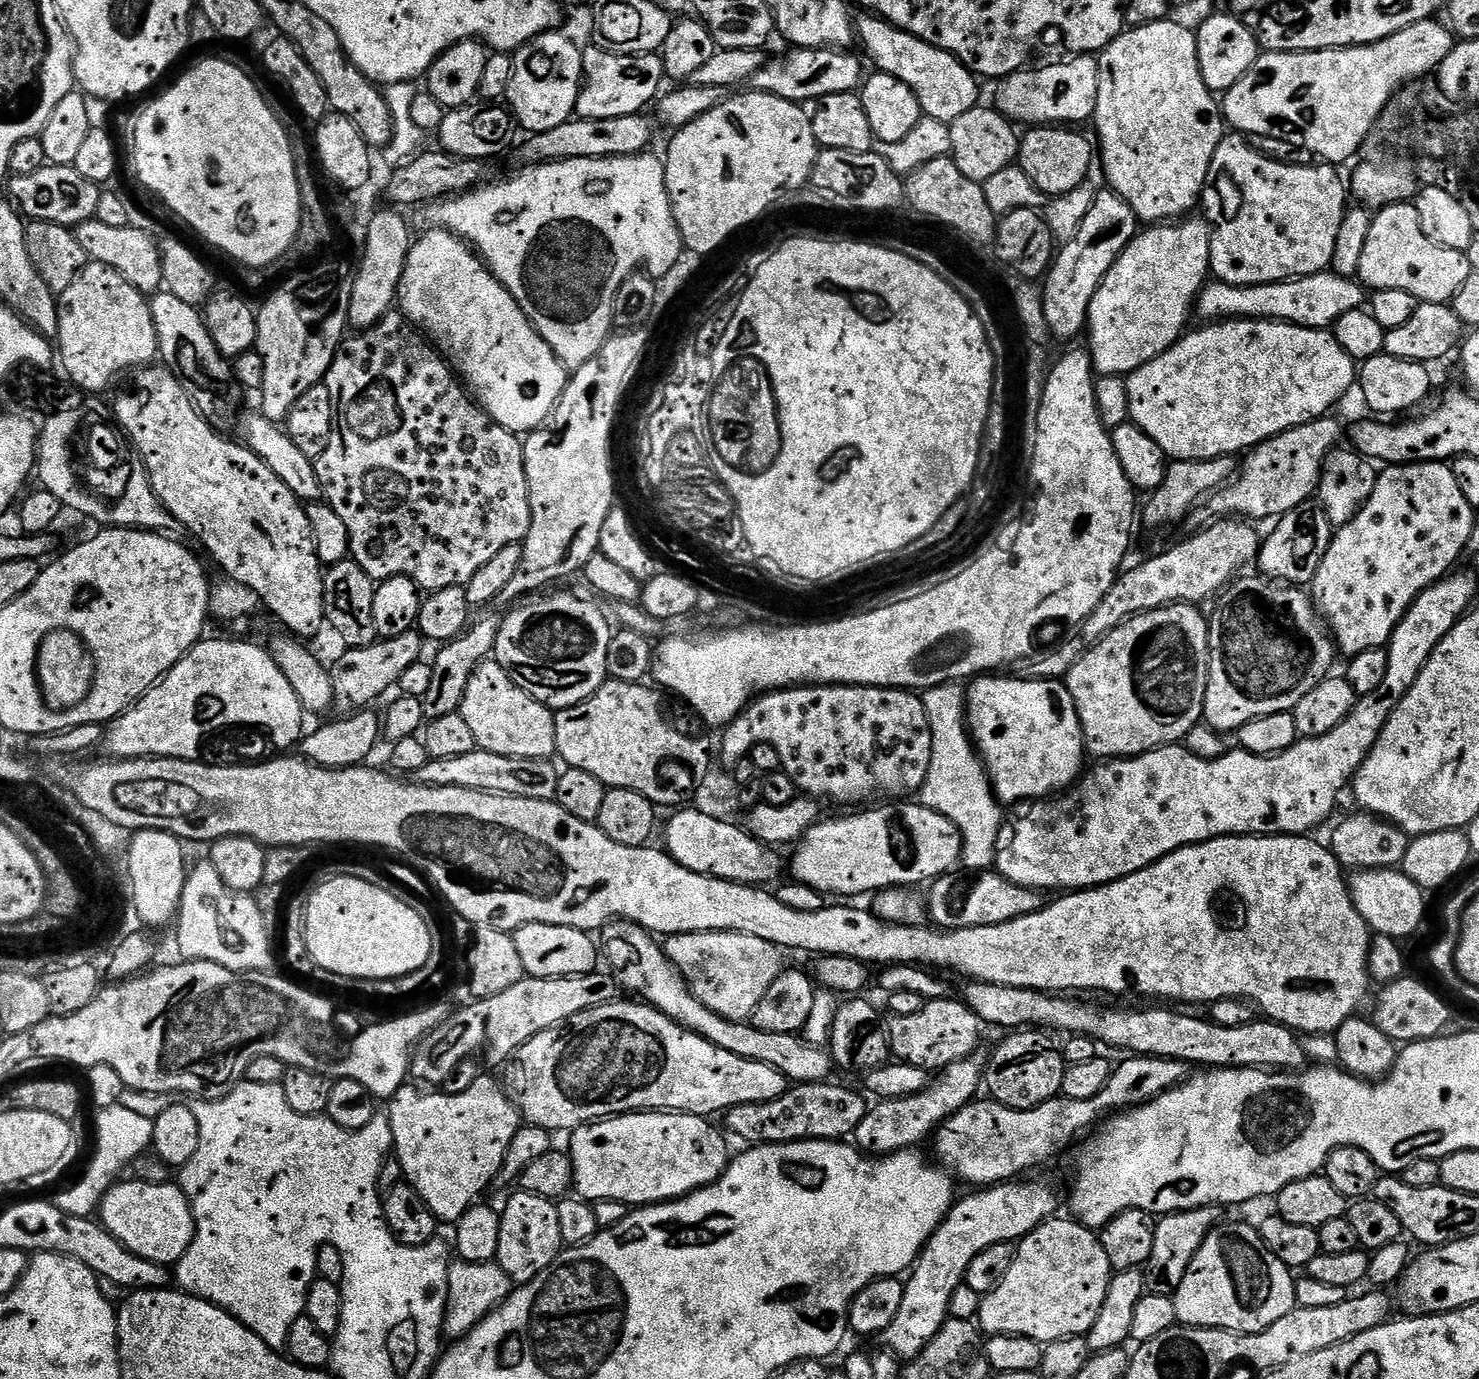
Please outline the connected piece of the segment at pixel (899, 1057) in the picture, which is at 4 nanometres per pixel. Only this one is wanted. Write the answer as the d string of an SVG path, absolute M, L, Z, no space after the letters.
M945 998L924 1003L918 1014L892 1016L887 1021L886 1031L890 1052L897 1061L925 1068L929 1074L939 1073L954 1062L973 1055L980 1044L982 1021L970 1010L963 999Z

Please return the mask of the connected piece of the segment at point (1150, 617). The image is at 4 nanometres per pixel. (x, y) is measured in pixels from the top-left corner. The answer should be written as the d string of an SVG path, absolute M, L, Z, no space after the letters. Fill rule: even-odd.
M1168 604L1164 608L1155 608L1149 612L1140 612L1131 616L1125 624L1119 624L1113 632L1107 632L1098 643L1087 649L1088 653L1077 655L1072 669L1068 671L1066 683L1070 690L1070 698L1074 698L1076 713L1084 731L1084 746L1089 757L1097 756L1100 762L1123 760L1130 756L1141 756L1143 752L1153 752L1156 748L1176 746L1195 724L1201 723L1204 714L1204 699L1208 685L1208 626L1209 617L1200 613L1195 604Z

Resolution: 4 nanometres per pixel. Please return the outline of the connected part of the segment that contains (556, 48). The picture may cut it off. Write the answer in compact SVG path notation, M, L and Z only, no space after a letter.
M564 30L543 32L516 49L512 56L514 62L514 78L510 78L510 90L506 97L515 123L525 128L525 133L535 134L554 130L554 126L562 126L567 120L573 119L580 93L580 85L584 78L584 54L581 45L576 45Z

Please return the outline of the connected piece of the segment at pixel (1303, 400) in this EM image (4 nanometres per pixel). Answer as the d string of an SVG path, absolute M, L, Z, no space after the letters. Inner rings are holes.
M1221 319L1219 322L1208 322L1203 325L1205 328L1200 328L1197 332L1192 332L1193 330L1185 331L1184 335L1172 345L1171 348L1167 348L1162 354L1158 354L1158 358L1154 358L1150 362L1146 362L1138 370L1128 373L1126 379L1128 382L1128 393L1130 394L1130 420L1131 423L1137 424L1142 430L1146 430L1146 434L1150 434L1150 438L1154 438L1154 442L1158 442L1158 446L1162 446L1162 450L1166 453L1169 458L1173 461L1177 460L1213 460L1219 456L1236 456L1237 454L1243 453L1245 450L1251 450L1256 447L1256 445L1261 444L1263 440L1269 440L1274 438L1278 434L1282 434L1286 430L1291 428L1297 428L1302 426L1306 422L1311 420L1318 420L1329 415L1328 412L1348 391L1353 391L1354 385L1358 380L1358 364L1357 361L1350 358L1350 354L1346 354L1346 350L1342 350L1342 346L1338 346L1335 335L1331 331L1322 328L1303 328L1297 324L1284 324L1281 320L1226 320Z

